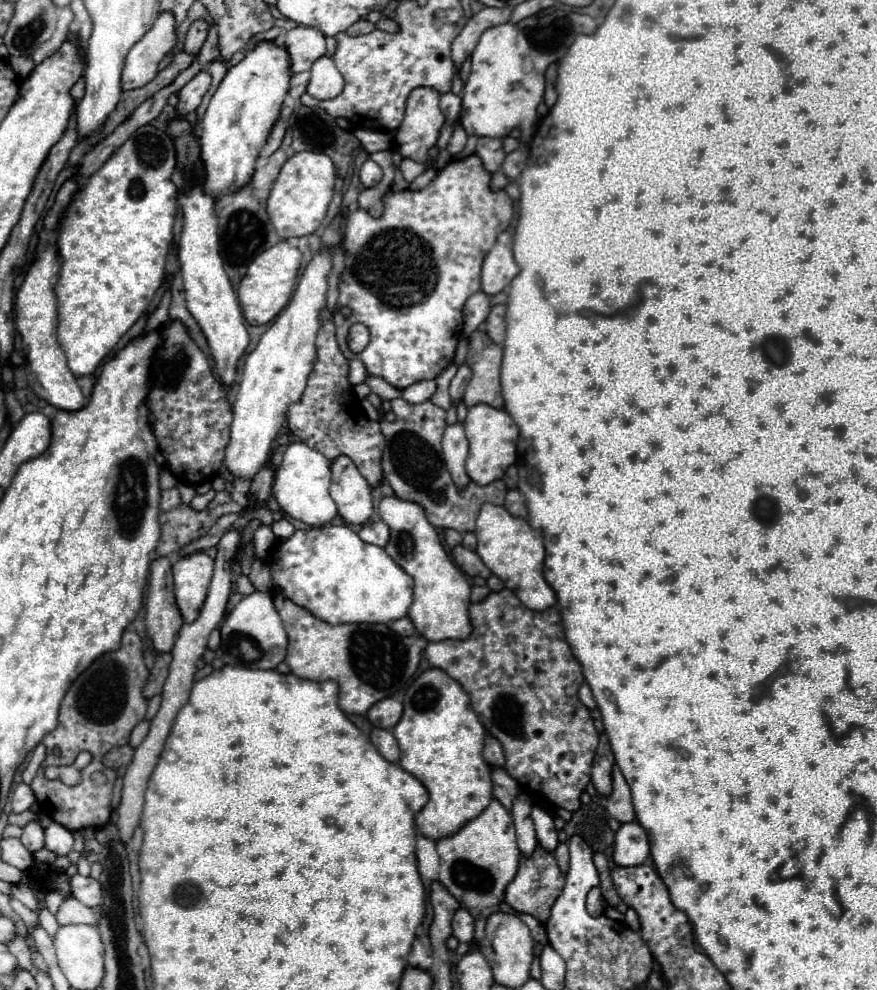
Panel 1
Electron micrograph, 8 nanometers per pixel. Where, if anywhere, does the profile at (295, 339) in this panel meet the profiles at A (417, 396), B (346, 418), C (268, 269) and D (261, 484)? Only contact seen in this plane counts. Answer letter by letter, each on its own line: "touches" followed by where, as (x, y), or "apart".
A: apart
B: touches (312, 366)
C: touches (287, 304)
D: touches (260, 468)

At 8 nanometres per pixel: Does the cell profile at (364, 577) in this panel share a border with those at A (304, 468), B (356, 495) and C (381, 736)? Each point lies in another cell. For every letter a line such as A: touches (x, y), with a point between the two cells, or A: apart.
A: touches (320, 526)
B: touches (350, 525)
C: apart

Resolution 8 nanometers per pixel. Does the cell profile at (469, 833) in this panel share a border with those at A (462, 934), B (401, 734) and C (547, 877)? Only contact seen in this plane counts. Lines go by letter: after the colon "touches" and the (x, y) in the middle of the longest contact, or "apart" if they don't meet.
A: touches (467, 911)
B: touches (466, 822)
C: touches (512, 878)

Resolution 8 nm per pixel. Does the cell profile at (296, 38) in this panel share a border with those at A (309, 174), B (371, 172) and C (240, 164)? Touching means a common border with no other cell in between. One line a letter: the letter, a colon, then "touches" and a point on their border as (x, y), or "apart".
A: apart
B: apart
C: touches (289, 58)

